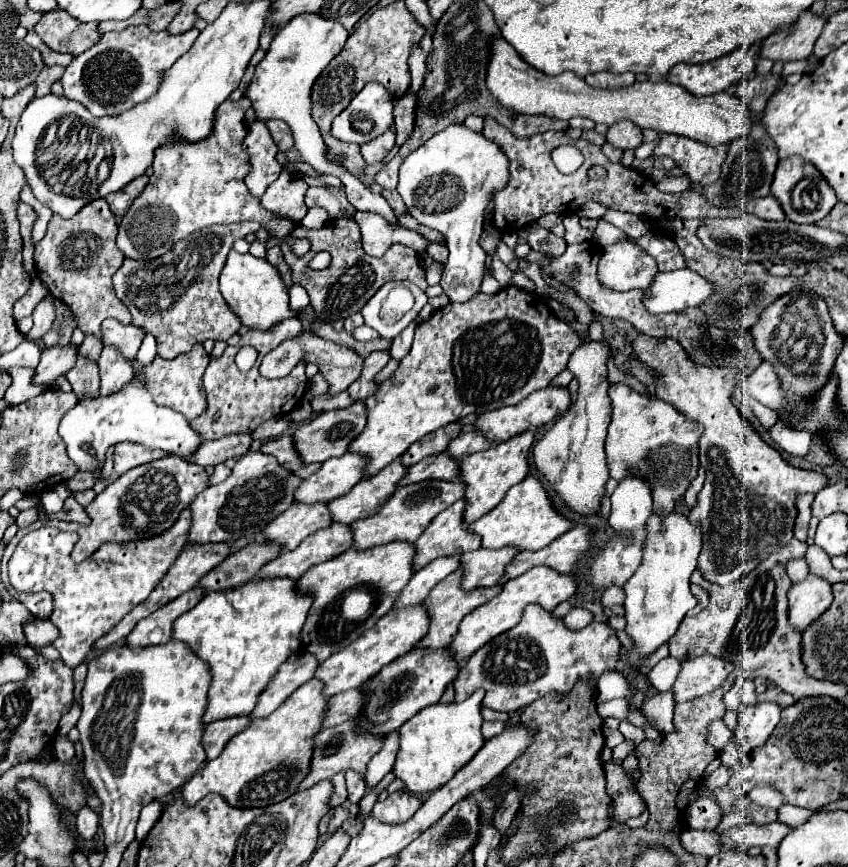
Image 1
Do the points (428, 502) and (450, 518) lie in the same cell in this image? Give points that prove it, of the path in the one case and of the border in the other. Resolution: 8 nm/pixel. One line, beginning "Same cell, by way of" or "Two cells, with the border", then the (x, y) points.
Two cells, with the border (422, 532), (425, 531), (426, 524), (429, 524), (430, 520), (434, 519), (434, 516), (439, 515), (441, 511), (453, 505), (455, 501), (464, 499)

